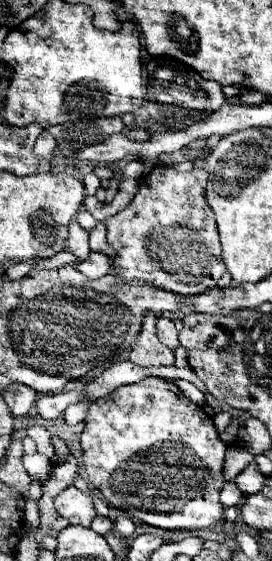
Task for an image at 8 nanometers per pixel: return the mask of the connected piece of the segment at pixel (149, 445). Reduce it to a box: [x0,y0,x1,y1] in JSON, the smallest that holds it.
[81,378,227,530]

